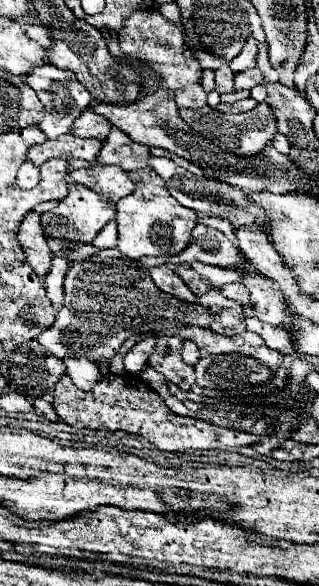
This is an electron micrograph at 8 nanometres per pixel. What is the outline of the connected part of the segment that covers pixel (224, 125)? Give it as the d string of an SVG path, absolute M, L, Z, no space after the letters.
M260 103L252 111L238 113L238 115L220 113L220 111L216 111L208 105L202 107L202 109L178 107L178 113L180 113L182 121L186 121L196 133L210 139L212 143L216 143L224 151L230 151L230 153L236 153L236 155L242 155L242 157L250 157L250 155L260 153L266 145L270 145L272 137L276 135L276 119L272 115L272 109L266 103Z

